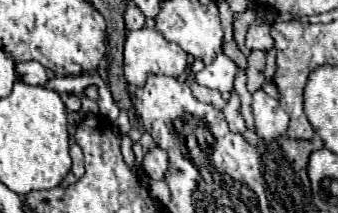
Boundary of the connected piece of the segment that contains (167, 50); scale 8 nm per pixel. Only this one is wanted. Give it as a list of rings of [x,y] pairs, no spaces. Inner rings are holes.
[[[143,27],[143,29],[131,31],[127,35],[127,41],[124,44],[123,71],[129,85],[143,87],[147,77],[157,75],[157,73],[167,75],[167,77],[179,77],[185,69],[187,69],[187,53],[179,45],[167,41],[155,29]]]

